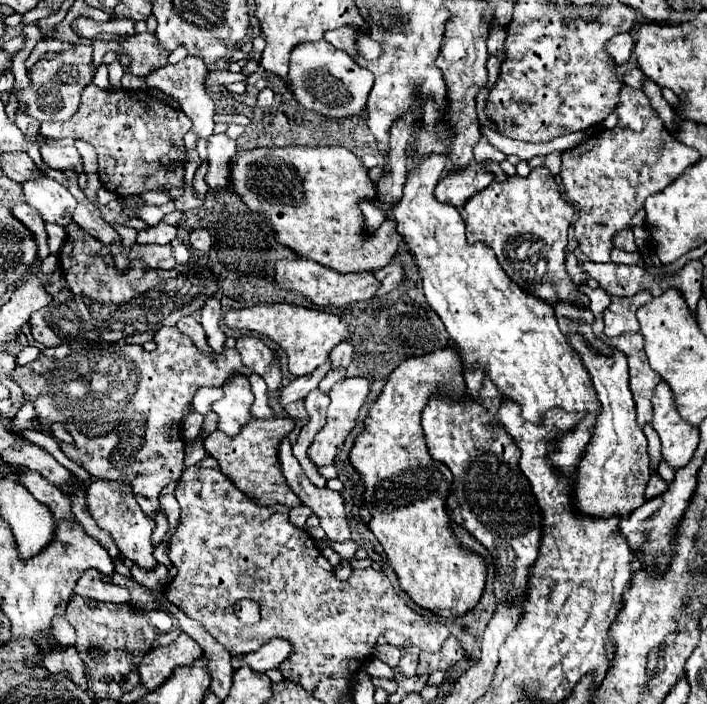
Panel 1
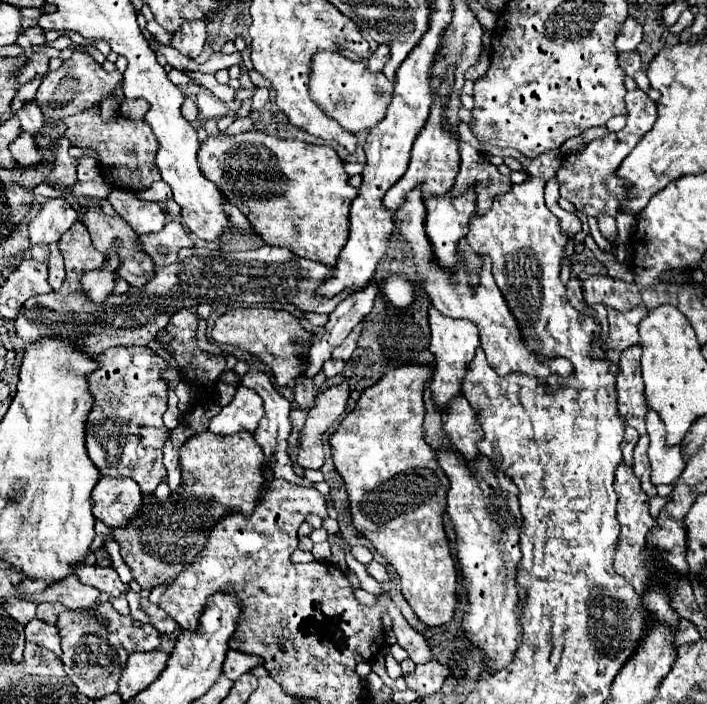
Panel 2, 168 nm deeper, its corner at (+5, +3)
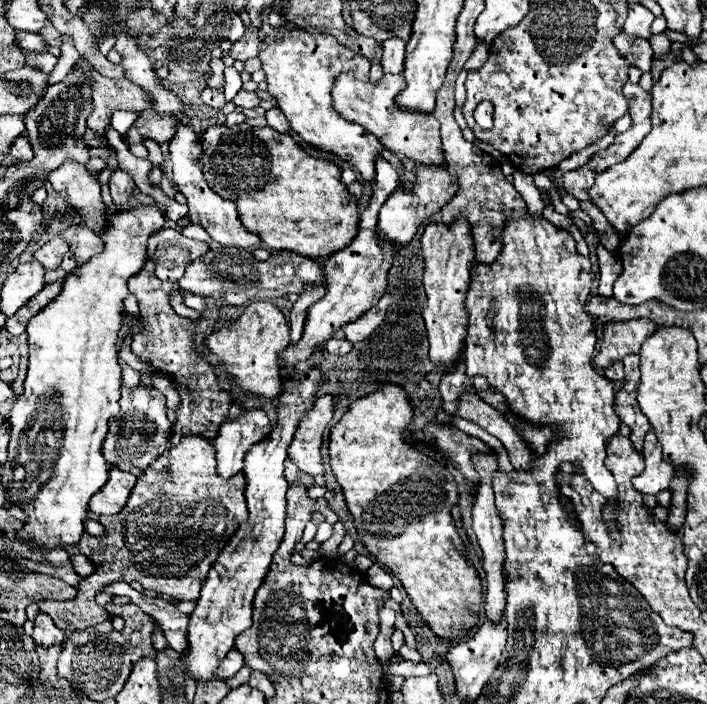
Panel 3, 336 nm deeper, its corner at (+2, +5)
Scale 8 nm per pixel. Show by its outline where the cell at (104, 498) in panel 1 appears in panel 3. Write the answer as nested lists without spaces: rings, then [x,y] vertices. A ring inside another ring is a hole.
[[[111,468],[107,484],[91,498],[89,510],[99,516],[101,514],[117,514],[125,506],[131,490],[135,486],[135,480],[137,478],[133,474],[123,472],[119,468]]]

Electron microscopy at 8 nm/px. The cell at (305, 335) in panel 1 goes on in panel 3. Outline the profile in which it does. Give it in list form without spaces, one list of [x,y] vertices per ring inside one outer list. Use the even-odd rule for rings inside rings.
[[[251,302],[233,326],[223,326],[207,336],[205,348],[219,358],[219,364],[227,368],[227,378],[231,378],[241,392],[257,398],[275,398],[283,388],[277,354],[285,350],[289,342],[289,326],[281,310],[271,302]]]

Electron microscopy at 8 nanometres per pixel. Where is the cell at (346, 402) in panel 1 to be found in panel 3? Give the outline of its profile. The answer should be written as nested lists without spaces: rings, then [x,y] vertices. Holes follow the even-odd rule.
[[[319,396],[299,422],[299,428],[295,432],[295,440],[291,442],[289,458],[299,466],[301,472],[309,476],[323,474],[323,462],[321,462],[321,444],[323,444],[323,430],[327,428],[329,420],[333,418],[333,396]]]

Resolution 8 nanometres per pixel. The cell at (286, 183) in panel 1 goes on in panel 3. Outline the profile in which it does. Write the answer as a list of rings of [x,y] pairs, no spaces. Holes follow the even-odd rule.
[[[247,122],[243,124],[237,124],[237,126],[209,126],[203,134],[201,134],[201,140],[203,140],[203,178],[207,180],[209,188],[213,192],[217,192],[221,198],[227,198],[231,202],[235,202],[237,206],[237,216],[241,220],[241,224],[259,234],[259,238],[263,240],[263,244],[267,248],[273,248],[273,250],[289,250],[289,252],[295,252],[299,256],[305,256],[305,258],[327,258],[339,250],[343,250],[347,244],[351,244],[351,240],[355,238],[357,234],[357,222],[359,222],[359,210],[357,210],[357,200],[347,192],[347,186],[341,182],[341,168],[335,166],[333,162],[325,160],[325,158],[315,158],[315,156],[309,156],[289,134],[279,134],[275,132],[273,128],[265,126],[265,128],[251,128]]]

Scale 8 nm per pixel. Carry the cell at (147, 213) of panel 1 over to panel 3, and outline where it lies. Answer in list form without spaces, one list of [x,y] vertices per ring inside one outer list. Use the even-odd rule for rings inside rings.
[[[137,204],[133,208],[123,208],[123,210],[115,210],[113,214],[107,214],[107,228],[105,232],[101,234],[101,238],[105,240],[105,250],[97,256],[93,256],[87,264],[75,268],[65,280],[63,280],[63,288],[59,292],[59,296],[47,304],[47,308],[43,308],[43,312],[37,312],[29,324],[27,324],[27,336],[29,336],[29,372],[27,372],[27,380],[25,380],[25,392],[23,396],[19,396],[15,400],[15,406],[11,410],[11,442],[9,442],[9,458],[7,462],[1,466],[1,482],[5,486],[5,494],[7,494],[7,500],[9,504],[15,504],[19,506],[25,514],[27,514],[27,522],[23,526],[23,530],[19,532],[19,538],[23,540],[35,540],[35,542],[41,542],[45,548],[57,548],[57,546],[63,546],[63,544],[77,544],[85,526],[83,526],[83,520],[87,518],[87,508],[89,508],[89,498],[99,492],[107,478],[109,478],[109,468],[107,468],[107,462],[103,458],[103,440],[107,436],[107,424],[111,418],[115,418],[119,414],[119,398],[121,398],[121,368],[119,368],[119,356],[117,356],[117,340],[119,340],[119,330],[121,330],[121,316],[123,316],[123,300],[129,296],[129,290],[127,290],[127,280],[131,276],[135,276],[145,260],[147,260],[147,240],[153,232],[161,230],[165,224],[165,214],[163,214],[163,208],[159,204]]]

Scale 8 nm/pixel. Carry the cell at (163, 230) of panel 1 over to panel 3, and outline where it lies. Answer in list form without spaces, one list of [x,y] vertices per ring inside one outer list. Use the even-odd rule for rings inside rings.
[[[159,230],[149,240],[149,258],[155,262],[155,274],[161,280],[177,282],[183,270],[209,250],[207,244],[185,238],[179,230]]]

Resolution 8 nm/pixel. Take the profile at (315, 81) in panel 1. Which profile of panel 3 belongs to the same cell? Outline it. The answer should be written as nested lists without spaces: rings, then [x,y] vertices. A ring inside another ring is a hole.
[[[341,74],[333,86],[333,106],[345,120],[357,122],[367,132],[377,136],[383,148],[391,150],[393,154],[405,156],[419,166],[445,166],[439,122],[435,120],[433,114],[397,106],[395,98],[403,88],[405,88],[403,76],[395,74],[385,74],[377,84],[359,82],[357,78],[353,78],[353,74]]]

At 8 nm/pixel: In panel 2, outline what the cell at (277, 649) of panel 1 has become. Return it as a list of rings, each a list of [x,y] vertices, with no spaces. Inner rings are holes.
[[[228,650],[226,660],[224,660],[224,674],[230,680],[236,680],[258,664],[262,664],[262,658],[256,658],[254,654],[240,654],[238,650]]]

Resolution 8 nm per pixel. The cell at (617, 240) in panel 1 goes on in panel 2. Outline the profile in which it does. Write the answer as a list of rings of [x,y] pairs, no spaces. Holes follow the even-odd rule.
[[[598,216],[598,224],[600,224],[600,232],[608,242],[616,242],[618,238],[618,228],[616,228],[616,220],[612,216]]]

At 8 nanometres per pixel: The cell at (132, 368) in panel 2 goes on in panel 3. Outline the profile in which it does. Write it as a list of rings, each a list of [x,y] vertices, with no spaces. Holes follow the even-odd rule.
[[[123,386],[121,390],[121,412],[119,418],[109,422],[109,434],[105,438],[103,446],[103,456],[107,462],[115,468],[127,470],[135,476],[141,476],[143,470],[165,452],[165,446],[169,442],[171,434],[171,424],[167,420],[167,406],[165,406],[165,396],[157,388],[127,388]]]

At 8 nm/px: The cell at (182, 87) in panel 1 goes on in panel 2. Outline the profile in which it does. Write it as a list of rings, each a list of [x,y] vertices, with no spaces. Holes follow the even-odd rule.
[[[198,20],[198,22],[184,22],[180,30],[176,30],[172,34],[172,46],[176,50],[180,50],[180,54],[188,56],[188,58],[196,58],[206,42],[206,22]]]

